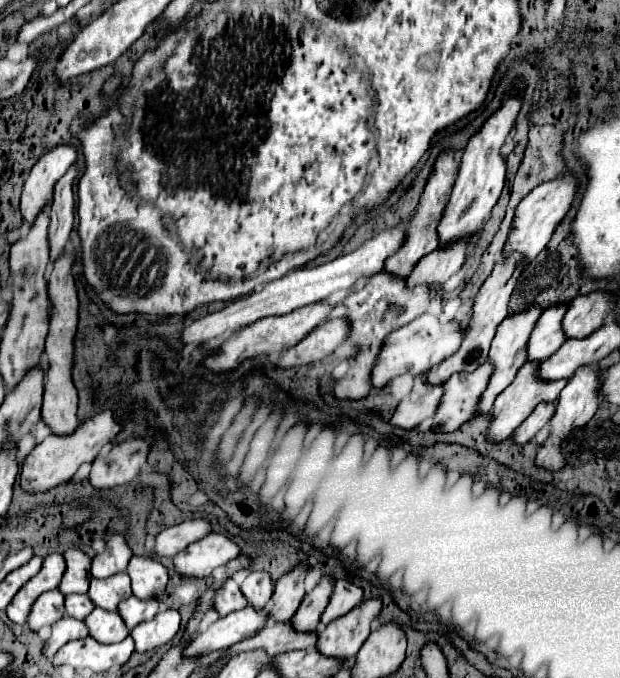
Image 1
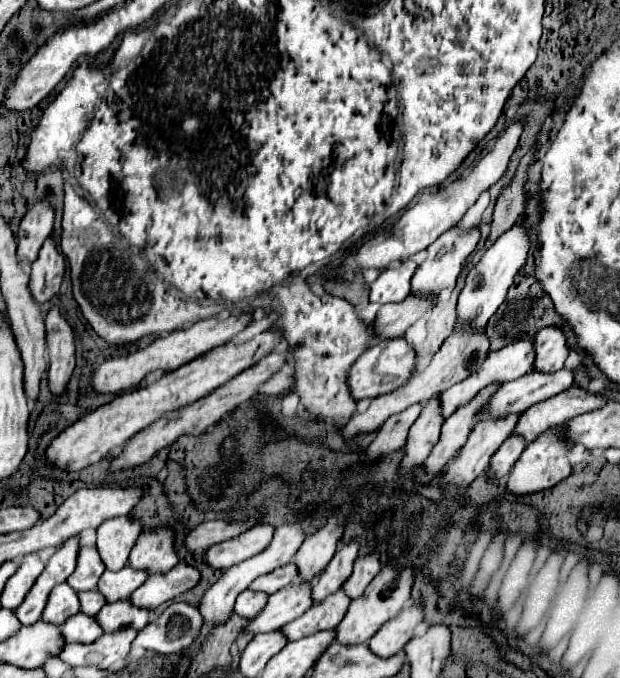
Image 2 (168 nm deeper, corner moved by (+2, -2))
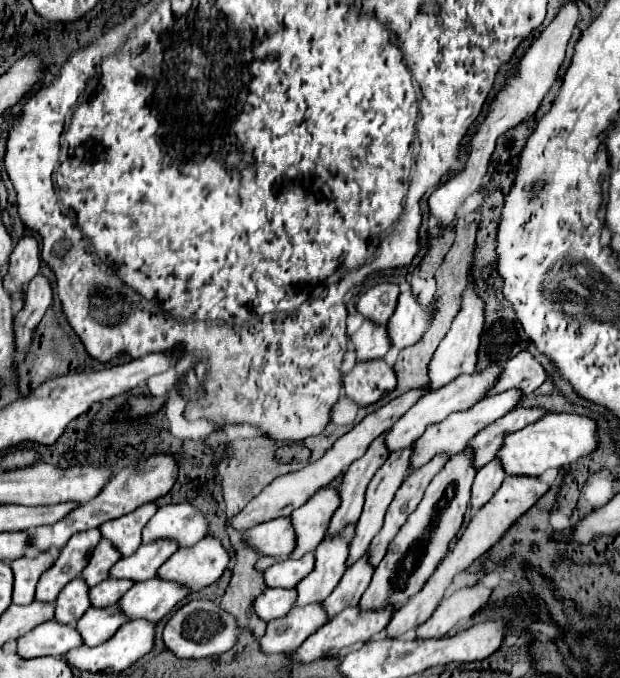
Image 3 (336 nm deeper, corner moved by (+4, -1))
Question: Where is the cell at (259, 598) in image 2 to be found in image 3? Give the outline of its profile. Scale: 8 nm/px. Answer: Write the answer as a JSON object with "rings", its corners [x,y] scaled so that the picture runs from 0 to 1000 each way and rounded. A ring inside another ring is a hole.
{"rings":[[[427,869],[415,883],[408,883],[408,901],[421,907],[424,916],[447,913],[466,904],[473,895],[473,869]]]}

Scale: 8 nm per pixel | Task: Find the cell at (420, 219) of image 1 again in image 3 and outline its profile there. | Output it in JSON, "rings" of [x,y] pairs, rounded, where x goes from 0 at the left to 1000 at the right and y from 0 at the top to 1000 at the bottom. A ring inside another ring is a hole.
{"rings":[[[611,417],[592,426],[579,444],[576,444],[576,459],[605,476],[624,476],[627,468],[637,459],[644,438],[644,423],[637,417]]]}

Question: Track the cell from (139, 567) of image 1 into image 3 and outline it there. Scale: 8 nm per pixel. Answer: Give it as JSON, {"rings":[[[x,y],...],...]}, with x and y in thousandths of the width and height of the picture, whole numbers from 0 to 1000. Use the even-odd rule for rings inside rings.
{"rings":[[[302,742],[256,748],[231,780],[231,801],[256,795],[282,798],[285,807],[308,807],[334,786],[331,763]]]}

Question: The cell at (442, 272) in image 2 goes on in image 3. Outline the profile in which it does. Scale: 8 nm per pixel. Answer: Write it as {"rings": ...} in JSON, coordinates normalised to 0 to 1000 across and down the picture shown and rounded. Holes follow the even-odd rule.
{"rings":[[[663,426],[650,429],[644,435],[640,456],[624,476],[631,506],[640,512],[656,512],[656,509],[666,509],[673,500],[679,500],[679,494],[695,479],[702,456],[705,456],[705,447],[702,453],[698,450],[685,453],[679,450],[679,444]]]}

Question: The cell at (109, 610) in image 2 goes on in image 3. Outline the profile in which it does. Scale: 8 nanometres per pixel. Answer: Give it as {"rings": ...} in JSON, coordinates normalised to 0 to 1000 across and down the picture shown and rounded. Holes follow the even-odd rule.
{"rings":[[[240,854],[231,860],[218,860],[195,881],[189,892],[205,913],[234,913],[234,916],[253,919],[305,875],[308,875],[305,869],[285,860]]]}

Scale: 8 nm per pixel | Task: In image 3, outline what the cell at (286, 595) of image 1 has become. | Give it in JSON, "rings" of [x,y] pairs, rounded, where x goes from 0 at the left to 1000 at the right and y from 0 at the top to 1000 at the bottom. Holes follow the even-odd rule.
{"rings":[[[624,639],[611,642],[592,662],[592,668],[576,677],[573,683],[566,683],[566,689],[556,695],[553,701],[553,712],[547,721],[547,733],[550,733],[550,745],[544,748],[544,754],[534,763],[534,771],[527,777],[524,795],[537,795],[544,792],[560,774],[573,774],[582,751],[585,751],[585,736],[589,736],[589,721],[598,709],[598,704],[611,695],[611,689],[624,680],[627,665],[621,656],[621,645]]]}

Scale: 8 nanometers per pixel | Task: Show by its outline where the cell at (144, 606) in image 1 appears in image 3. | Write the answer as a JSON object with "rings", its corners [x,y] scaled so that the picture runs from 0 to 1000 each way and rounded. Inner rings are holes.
{"rings":[[[331,792],[311,807],[289,810],[253,842],[263,857],[289,860],[308,872],[321,872],[347,860],[369,830],[366,813],[344,792]]]}

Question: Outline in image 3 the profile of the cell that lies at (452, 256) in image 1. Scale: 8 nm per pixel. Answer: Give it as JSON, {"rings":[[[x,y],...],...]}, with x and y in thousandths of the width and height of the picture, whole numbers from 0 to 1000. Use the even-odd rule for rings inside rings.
{"rings":[[[589,471],[582,485],[566,497],[566,506],[576,518],[576,532],[611,529],[631,515],[624,479],[611,479],[595,471]]]}

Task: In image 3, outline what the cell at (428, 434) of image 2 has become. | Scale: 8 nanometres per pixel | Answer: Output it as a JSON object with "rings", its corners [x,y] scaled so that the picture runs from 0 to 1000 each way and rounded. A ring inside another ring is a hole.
{"rings":[[[660,656],[660,659],[647,662],[647,665],[634,665],[634,668],[627,671],[627,677],[621,680],[621,686],[618,686],[618,689],[608,695],[608,701],[598,706],[598,712],[595,712],[595,718],[592,718],[592,730],[589,730],[589,748],[585,748],[585,757],[582,757],[582,763],[579,763],[579,768],[576,768],[576,777],[573,777],[573,792],[569,792],[566,801],[563,801],[560,836],[566,836],[576,824],[582,824],[582,822],[592,816],[598,795],[602,795],[602,792],[611,786],[611,780],[618,777],[621,754],[624,754],[627,742],[634,739],[637,724],[647,718],[650,706],[660,701],[660,698],[656,698],[656,695],[660,695],[660,683],[663,683],[663,674],[660,674],[660,671],[666,671],[666,656]]]}

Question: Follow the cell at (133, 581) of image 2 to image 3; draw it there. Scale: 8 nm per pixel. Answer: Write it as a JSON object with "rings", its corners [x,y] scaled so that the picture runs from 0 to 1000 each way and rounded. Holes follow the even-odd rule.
{"rings":[[[253,798],[227,804],[215,819],[192,824],[179,842],[176,851],[182,854],[211,854],[211,857],[237,857],[253,848],[253,839],[285,813],[282,801],[273,798]]]}

